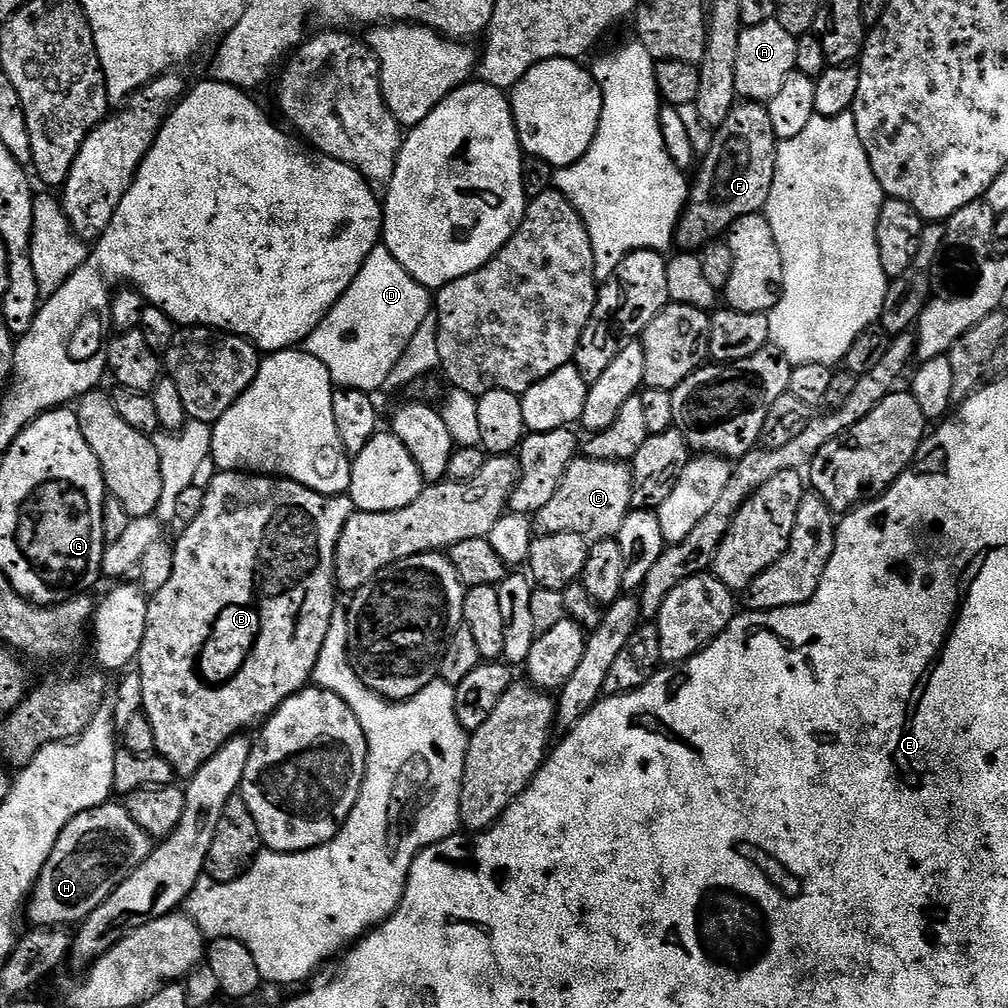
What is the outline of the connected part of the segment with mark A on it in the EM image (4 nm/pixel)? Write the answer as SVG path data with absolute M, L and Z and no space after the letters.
M767 20L758 26L750 26L741 31L738 38L738 58L734 62L734 78L736 79L736 95L748 102L767 102L782 90L786 78L796 71L796 42L797 37L780 25L776 20Z

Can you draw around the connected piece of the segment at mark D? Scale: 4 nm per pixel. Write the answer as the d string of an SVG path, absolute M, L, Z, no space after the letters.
M378 246L366 258L366 262L360 268L360 273L342 294L340 301L325 314L322 323L308 335L302 348L303 351L309 352L311 356L318 358L318 362L322 362L326 366L326 370L332 376L333 385L341 388L357 388L372 394L375 393L375 388L383 389L387 385L390 370L394 370L394 366L402 358L410 338L414 338L418 326L422 326L422 322L429 314L429 289L423 288L388 253L387 248Z

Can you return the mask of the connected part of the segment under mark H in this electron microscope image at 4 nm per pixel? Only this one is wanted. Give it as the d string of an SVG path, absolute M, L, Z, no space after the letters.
M123 803L100 804L75 816L62 830L58 842L54 842L54 850L46 858L46 866L42 866L42 874L26 901L29 925L54 928L76 926L87 920L91 912L112 896L130 866L143 861L146 852L140 849L140 843L145 840Z

